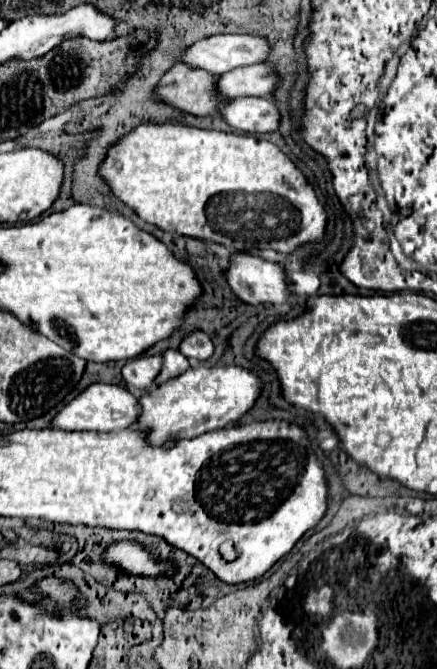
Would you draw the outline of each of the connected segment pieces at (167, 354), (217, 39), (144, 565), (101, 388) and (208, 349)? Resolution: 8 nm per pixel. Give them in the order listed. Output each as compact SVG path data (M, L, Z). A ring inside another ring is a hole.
M166 349L166 351L162 351L162 361L164 361L162 363L162 371L156 377L156 383L164 383L164 381L184 373L190 367L188 359L178 349Z
M212 35L186 47L178 63L218 75L240 65L264 63L268 51L266 39L254 35Z
M122 541L118 545L108 547L104 557L110 565L120 565L126 573L142 573L154 577L160 573L170 575L174 571L172 563L154 561L140 545L132 545L130 541Z
M94 383L86 387L80 395L76 395L70 403L66 403L56 417L52 419L50 427L54 429L64 429L64 431L98 431L98 433L108 433L108 431L118 431L126 429L136 421L138 407L136 407L136 397L130 395L126 389L118 385L102 385Z
M198 329L188 333L180 343L180 351L192 361L206 361L212 355L212 349L210 337Z

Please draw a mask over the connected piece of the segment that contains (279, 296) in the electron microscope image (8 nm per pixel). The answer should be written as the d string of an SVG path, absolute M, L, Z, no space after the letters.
M238 251L234 255L230 255L230 263L226 267L226 271L232 271L234 275L234 281L228 281L226 283L230 285L232 293L248 303L248 305L262 305L262 303L288 303L288 283L286 283L286 275L282 271L282 267L278 263L270 263L270 261L264 261L260 257L252 257L244 251Z

